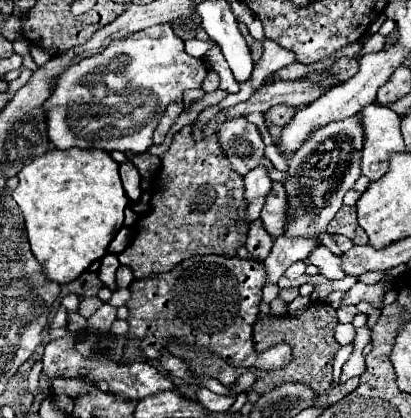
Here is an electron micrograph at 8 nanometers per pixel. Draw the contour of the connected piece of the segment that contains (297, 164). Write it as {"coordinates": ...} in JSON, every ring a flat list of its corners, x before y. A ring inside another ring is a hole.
{"coordinates":[[350,116,338,122,316,128,306,144,288,160,288,208,290,220,286,222,286,236,320,236,342,206,344,194,362,176,360,158,364,146,364,128,360,116]]}

